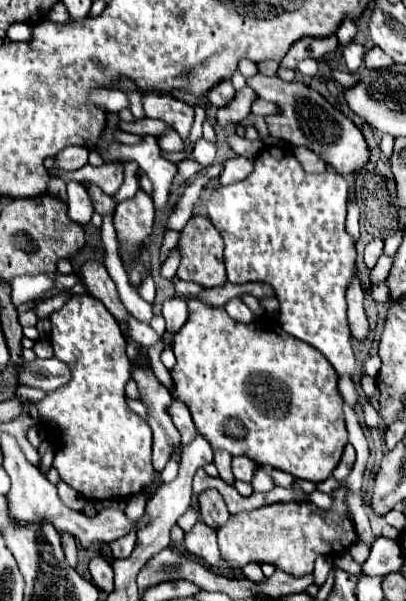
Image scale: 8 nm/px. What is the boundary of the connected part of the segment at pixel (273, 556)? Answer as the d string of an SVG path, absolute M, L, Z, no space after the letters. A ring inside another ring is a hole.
M339 482L339 488L331 492L333 506L329 510L321 510L311 502L279 502L231 516L229 522L217 530L223 560L237 568L243 568L249 562L267 562L297 578L311 574L317 556L339 556L357 542L353 514L345 504L347 492L347 482Z

